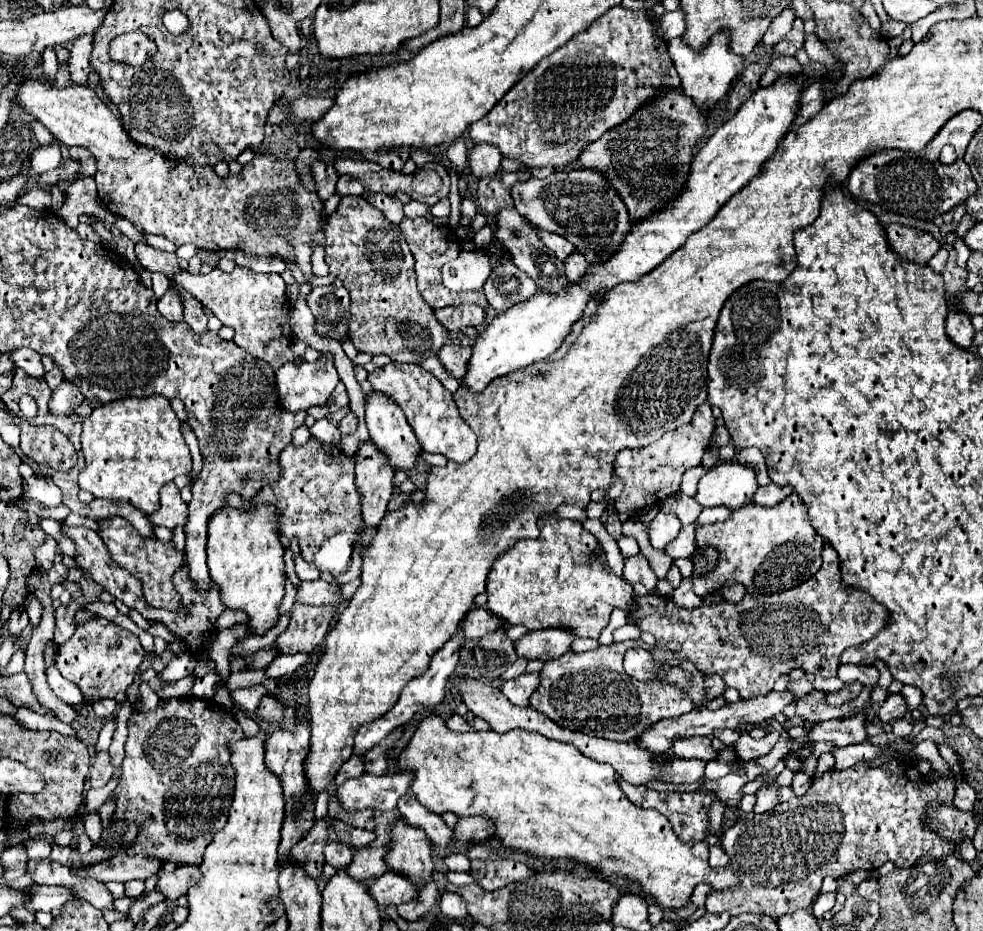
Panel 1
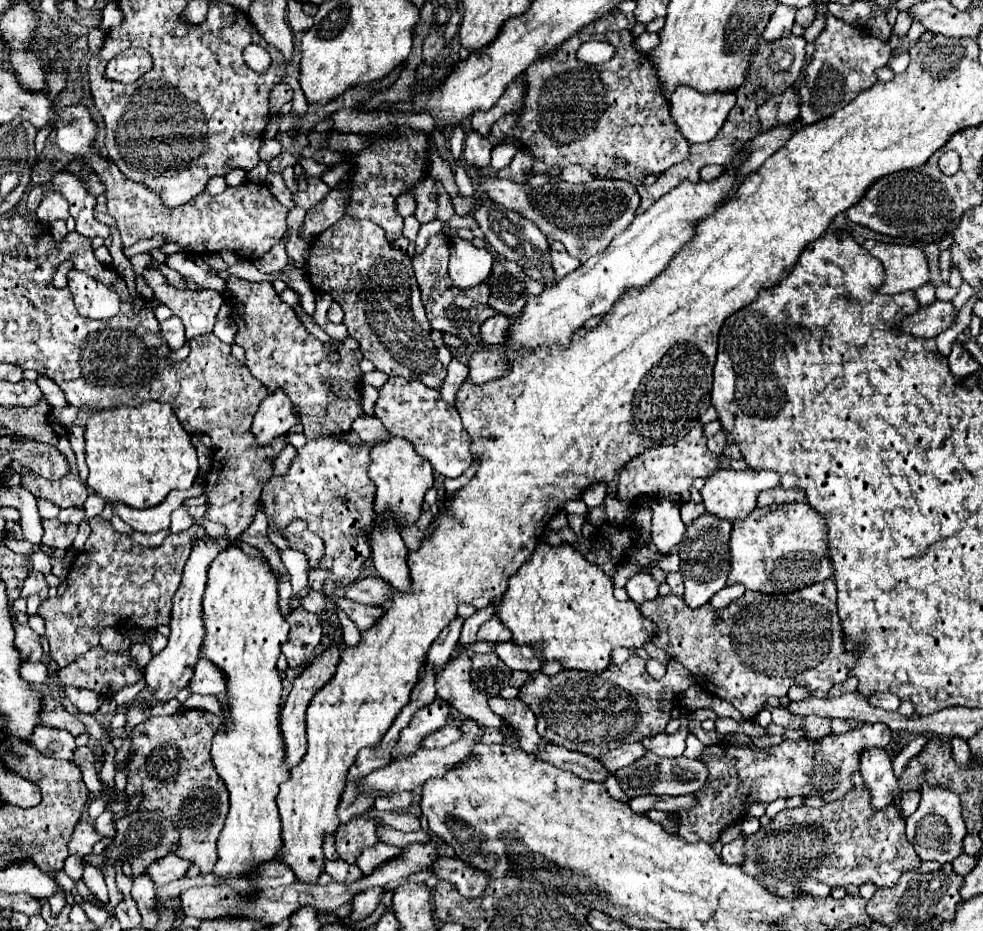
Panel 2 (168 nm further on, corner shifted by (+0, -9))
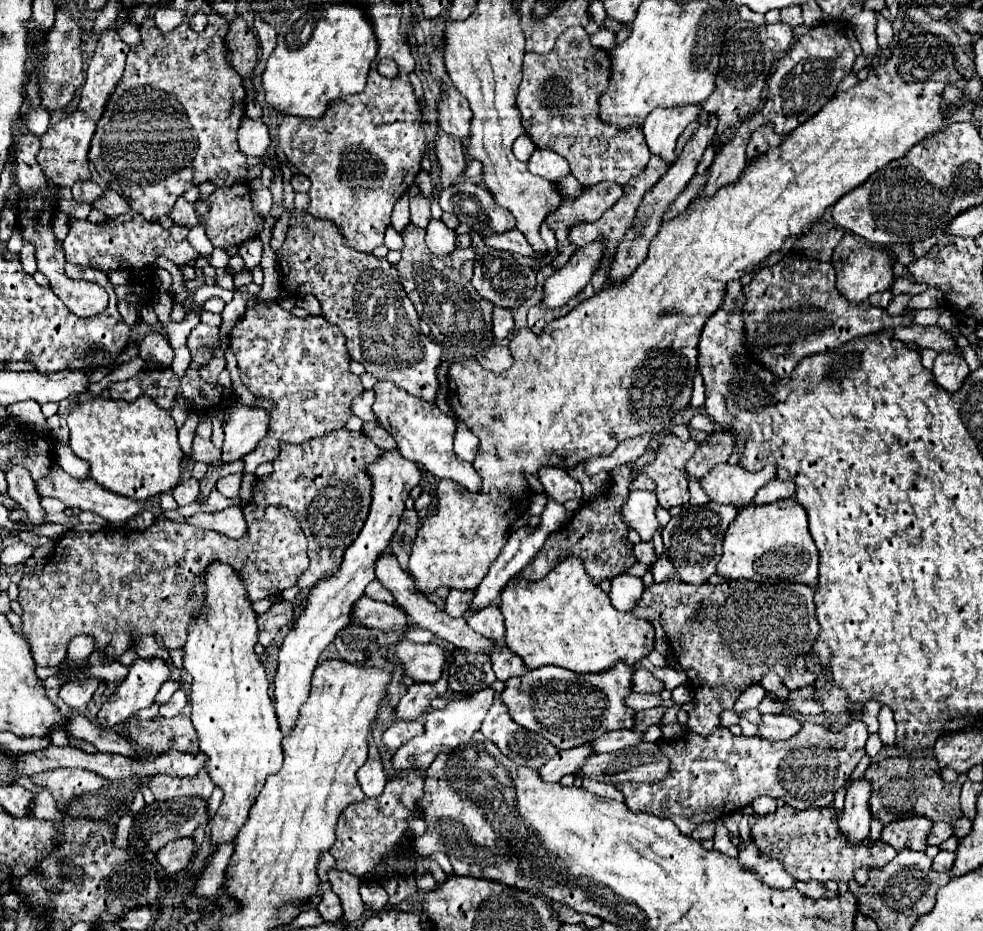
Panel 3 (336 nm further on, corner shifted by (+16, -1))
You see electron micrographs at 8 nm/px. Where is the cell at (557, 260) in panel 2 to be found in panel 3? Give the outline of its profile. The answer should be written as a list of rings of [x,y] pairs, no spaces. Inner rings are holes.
[[[510,230],[506,234],[496,234],[492,238],[484,238],[484,242],[496,250],[508,250],[508,252],[516,252],[516,254],[522,254],[522,256],[528,256],[528,258],[536,258],[536,260],[542,260],[546,254],[538,254],[532,250],[532,246],[528,244],[526,236],[520,236],[518,230]]]

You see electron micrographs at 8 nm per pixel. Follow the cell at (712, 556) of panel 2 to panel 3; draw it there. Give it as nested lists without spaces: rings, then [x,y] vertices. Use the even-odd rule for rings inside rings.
[[[704,504],[704,506],[688,506],[682,510],[680,516],[670,518],[662,532],[664,550],[668,560],[672,560],[674,568],[678,570],[678,578],[688,584],[704,584],[714,572],[716,564],[722,556],[722,536],[730,522],[736,518],[738,510],[732,506],[720,506],[720,504]]]

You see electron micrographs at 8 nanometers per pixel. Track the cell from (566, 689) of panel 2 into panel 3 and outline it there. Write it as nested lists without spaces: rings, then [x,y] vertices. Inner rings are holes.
[[[622,660],[598,674],[576,674],[560,666],[536,668],[508,680],[502,700],[510,708],[514,722],[544,736],[558,750],[568,750],[590,744],[612,730],[634,726],[636,712],[626,704],[632,692],[632,674],[634,668]]]

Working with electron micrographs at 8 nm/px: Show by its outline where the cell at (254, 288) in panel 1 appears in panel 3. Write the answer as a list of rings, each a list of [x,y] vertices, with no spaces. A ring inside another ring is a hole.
[[[260,300],[252,308],[246,308],[244,316],[234,324],[230,330],[230,346],[238,360],[238,370],[242,382],[254,396],[270,396],[276,400],[278,408],[270,412],[270,428],[246,458],[244,458],[244,472],[254,474],[256,468],[268,460],[278,456],[278,442],[306,442],[310,438],[322,436],[330,430],[340,430],[352,416],[350,402],[358,396],[364,388],[358,376],[354,376],[348,368],[350,356],[346,356],[346,340],[340,328],[328,324],[322,316],[304,316],[298,318],[292,312],[286,312],[278,302]]]

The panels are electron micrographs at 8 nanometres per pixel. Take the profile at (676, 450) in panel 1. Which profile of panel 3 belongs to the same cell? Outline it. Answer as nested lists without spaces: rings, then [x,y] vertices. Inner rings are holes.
[[[668,432],[664,442],[654,452],[654,462],[642,468],[634,468],[634,474],[646,474],[656,482],[656,494],[662,508],[670,510],[688,502],[688,472],[686,462],[694,456],[698,448],[696,440],[680,440],[676,434]]]

